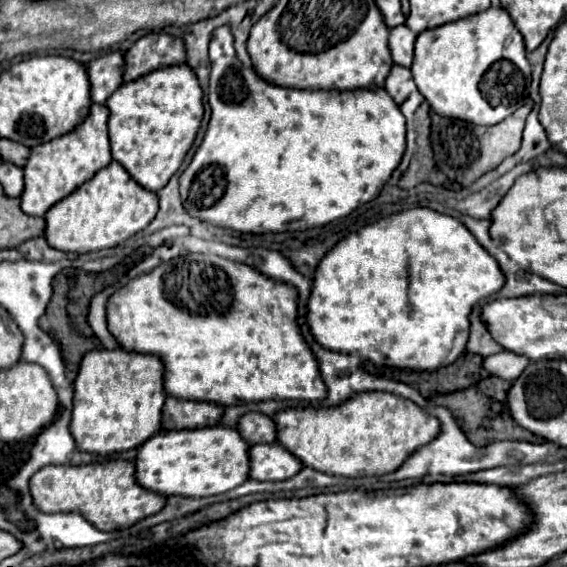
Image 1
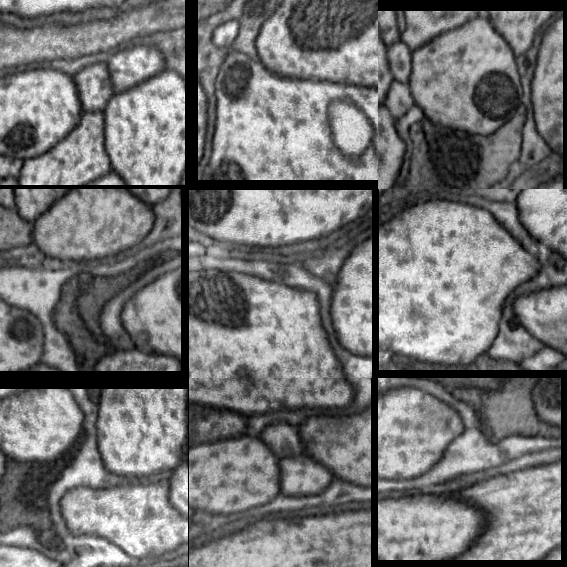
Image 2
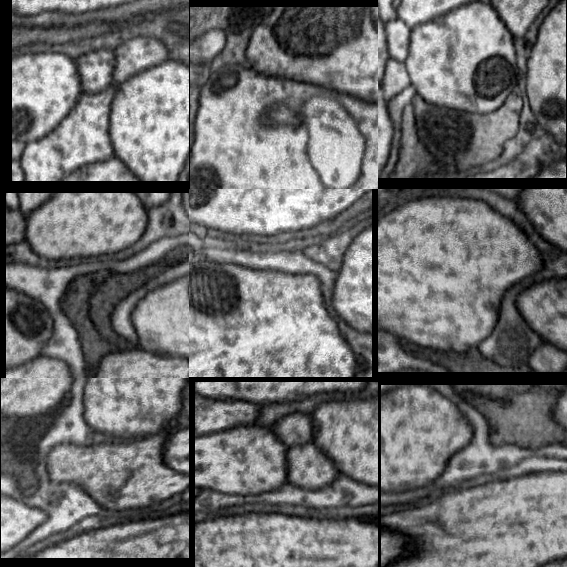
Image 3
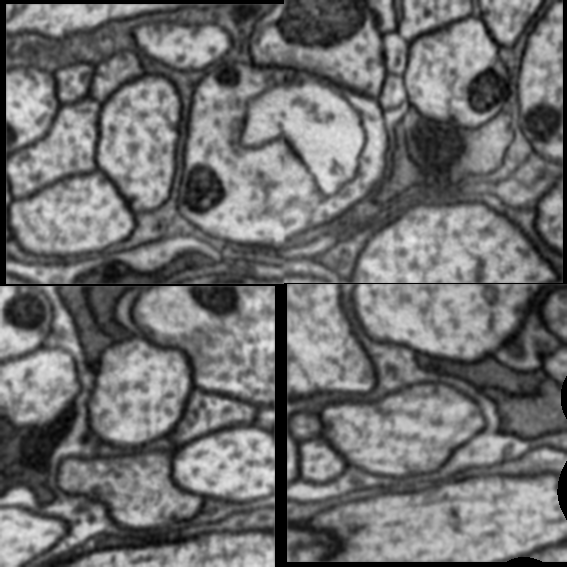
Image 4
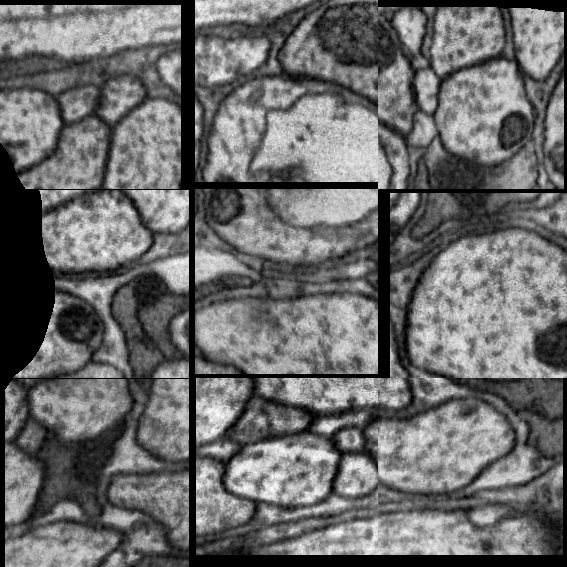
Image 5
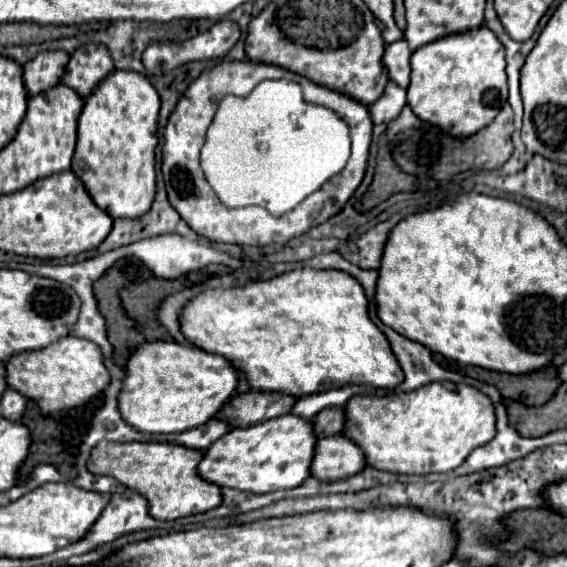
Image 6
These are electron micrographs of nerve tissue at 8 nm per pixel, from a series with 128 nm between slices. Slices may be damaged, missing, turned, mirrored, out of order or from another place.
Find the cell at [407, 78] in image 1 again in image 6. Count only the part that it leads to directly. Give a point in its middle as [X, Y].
[388, 108]

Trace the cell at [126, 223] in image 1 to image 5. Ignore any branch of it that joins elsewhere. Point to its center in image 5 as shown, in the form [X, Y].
[100, 231]

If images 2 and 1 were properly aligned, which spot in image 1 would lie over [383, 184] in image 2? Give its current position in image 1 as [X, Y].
[381, 169]

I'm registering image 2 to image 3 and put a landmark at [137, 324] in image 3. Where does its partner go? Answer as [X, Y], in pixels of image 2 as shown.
[138, 319]

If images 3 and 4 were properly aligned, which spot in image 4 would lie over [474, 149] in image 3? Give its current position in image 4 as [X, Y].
[471, 163]

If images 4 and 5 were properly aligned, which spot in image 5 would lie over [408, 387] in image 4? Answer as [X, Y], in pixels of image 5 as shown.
[426, 405]

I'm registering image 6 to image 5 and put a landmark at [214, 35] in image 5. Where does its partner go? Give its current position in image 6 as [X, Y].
[176, 21]

